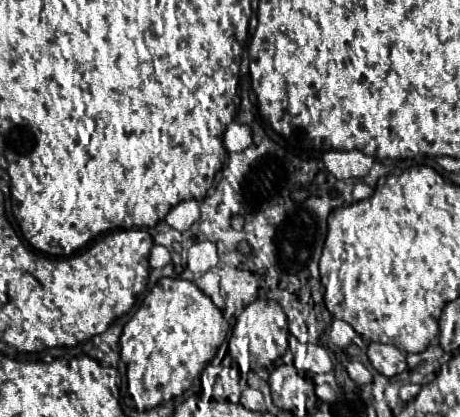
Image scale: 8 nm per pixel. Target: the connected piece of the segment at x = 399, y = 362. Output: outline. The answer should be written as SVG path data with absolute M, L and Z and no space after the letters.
M372 342L368 346L368 358L370 358L372 366L388 378L400 374L406 368L406 354L390 344Z

